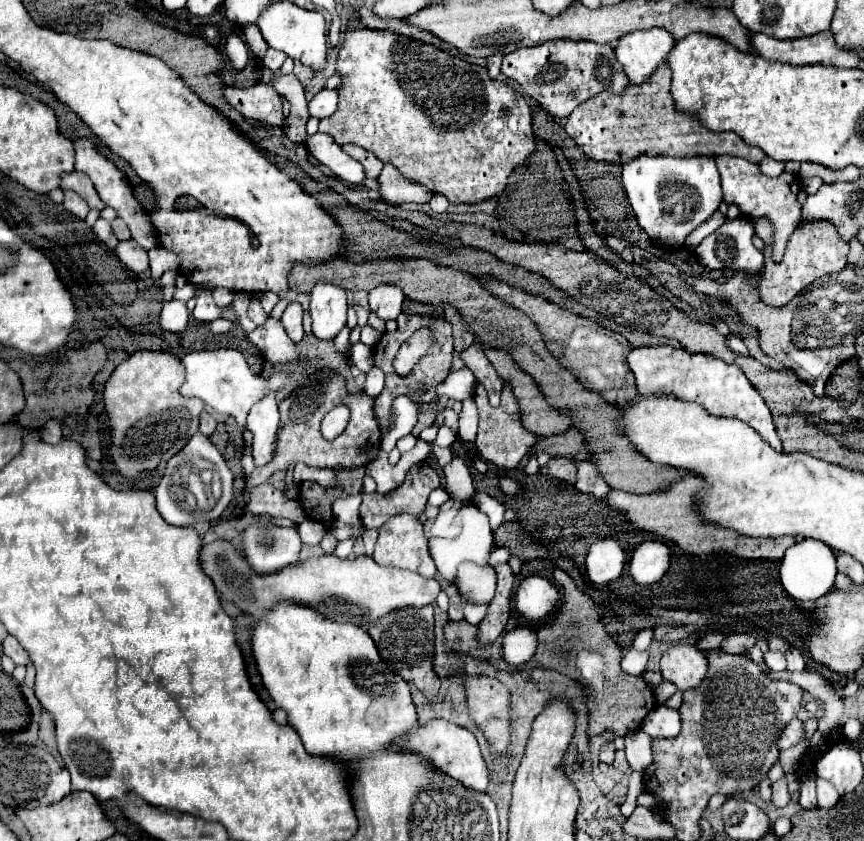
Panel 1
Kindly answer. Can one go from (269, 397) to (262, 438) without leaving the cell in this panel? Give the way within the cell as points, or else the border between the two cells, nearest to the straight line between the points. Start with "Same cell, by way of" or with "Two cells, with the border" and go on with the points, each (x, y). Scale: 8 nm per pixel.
Same cell, by way of (265, 418)

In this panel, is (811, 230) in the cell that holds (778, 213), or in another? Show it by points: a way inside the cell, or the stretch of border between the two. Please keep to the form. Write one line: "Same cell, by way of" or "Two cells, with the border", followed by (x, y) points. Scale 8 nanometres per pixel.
Two cells, with the border (754, 220), (759, 217), (768, 217), (776, 227), (772, 252), (772, 258), (776, 262), (783, 258), (788, 238), (802, 220)

